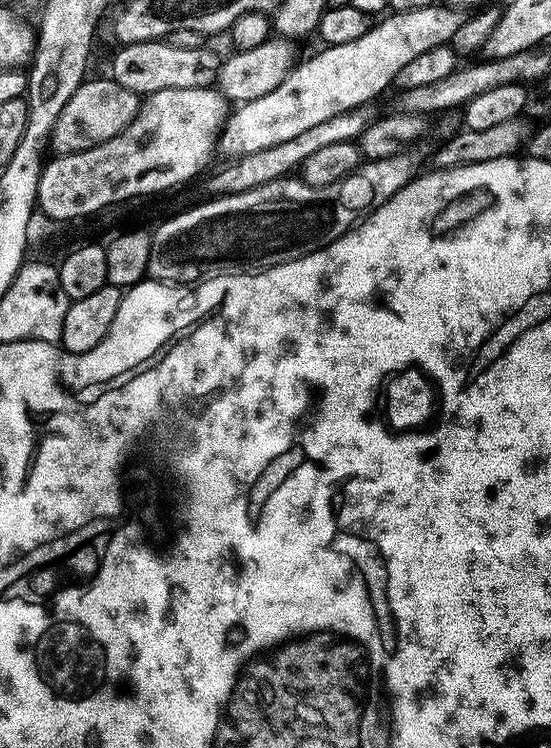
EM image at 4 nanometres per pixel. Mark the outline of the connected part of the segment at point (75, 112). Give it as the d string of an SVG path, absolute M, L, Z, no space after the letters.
M111 78L85 79L70 98L70 102L62 106L62 112L53 122L50 131L50 148L52 146L53 153L69 156L114 138L132 120L141 102L141 97L137 93L126 90Z

